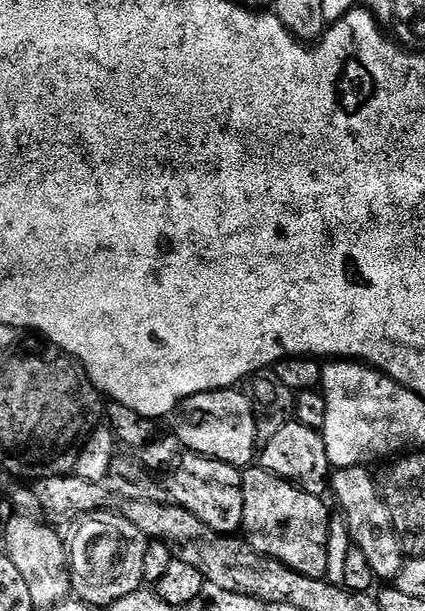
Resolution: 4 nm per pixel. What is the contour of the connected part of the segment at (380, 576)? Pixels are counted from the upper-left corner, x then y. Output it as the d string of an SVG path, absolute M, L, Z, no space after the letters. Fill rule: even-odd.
M367 467L339 468L331 475L330 490L340 506L341 515L350 532L353 545L364 552L375 577L382 582L392 582L403 568L406 555L394 529L387 504L383 502L375 477Z

